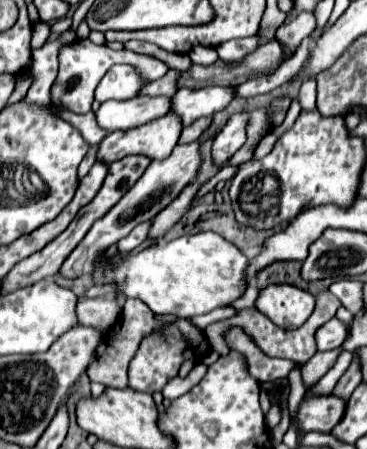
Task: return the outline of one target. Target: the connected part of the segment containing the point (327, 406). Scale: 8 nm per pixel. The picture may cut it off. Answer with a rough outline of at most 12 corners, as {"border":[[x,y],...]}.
{"border":[[320,396],[300,402],[296,424],[330,432],[346,412],[346,400]]}

